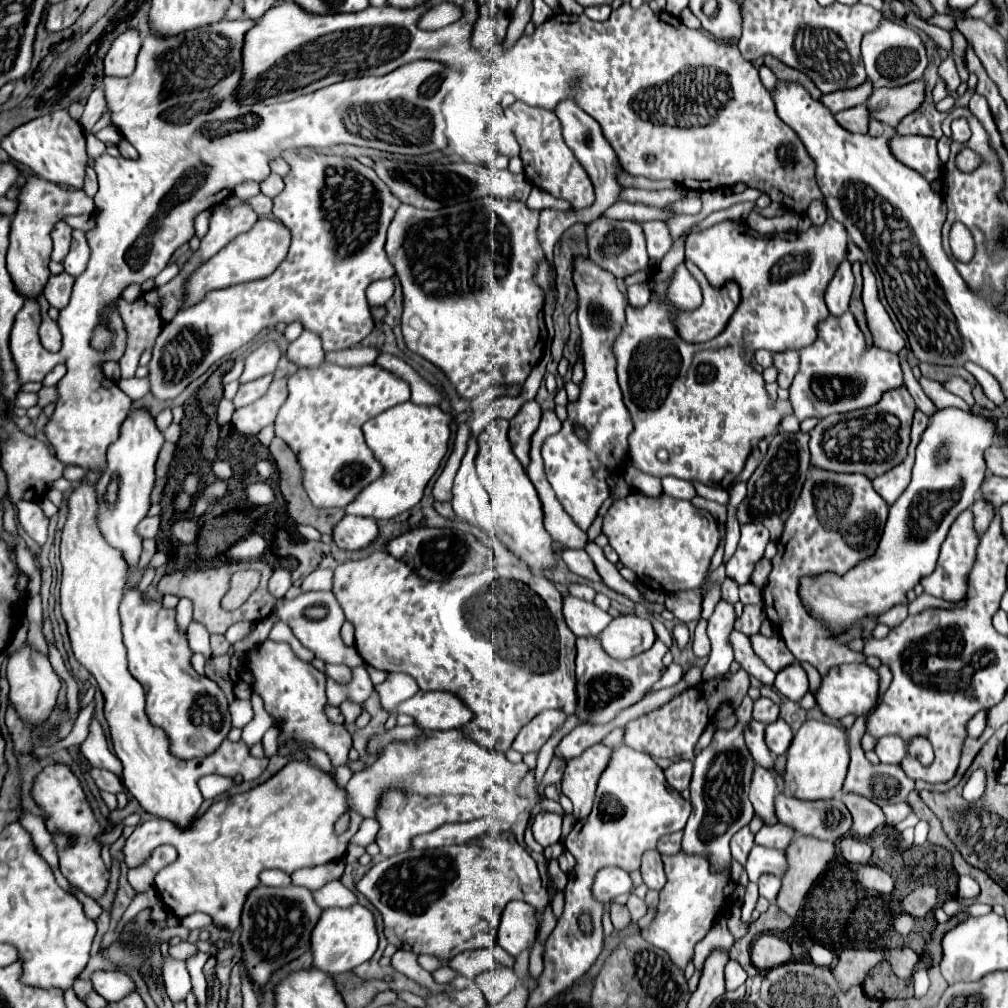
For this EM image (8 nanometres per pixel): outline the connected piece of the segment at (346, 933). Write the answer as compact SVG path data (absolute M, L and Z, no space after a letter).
M354 904L350 908L328 908L318 918L312 938L310 938L310 950L314 958L314 966L336 976L354 970L358 964L372 958L372 954L378 948L378 934L374 916L370 910L366 910L360 904Z

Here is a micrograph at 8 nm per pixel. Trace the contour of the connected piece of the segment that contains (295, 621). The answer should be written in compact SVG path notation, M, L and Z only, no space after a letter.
M302 592L298 598L294 600L278 600L276 610L274 610L282 622L286 622L292 632L296 634L296 638L316 654L316 658L330 662L330 664L338 664L338 656L342 654L352 654L354 650L350 650L342 636L340 636L340 628L344 624L344 610L340 608L336 596L332 592Z

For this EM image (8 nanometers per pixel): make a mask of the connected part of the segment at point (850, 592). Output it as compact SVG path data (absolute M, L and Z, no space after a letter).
M940 408L930 416L930 424L924 430L918 446L916 446L916 462L912 470L912 482L908 488L902 492L902 496L896 500L896 504L890 506L890 516L884 526L884 534L880 538L880 544L874 552L864 562L858 562L854 568L850 568L846 574L838 576L834 572L824 572L816 576L802 576L798 594L800 600L804 602L804 608L808 614L812 614L814 620L826 622L830 630L836 632L846 632L848 626L854 622L866 618L866 614L884 614L890 608L898 604L908 604L906 594L914 590L916 584L920 584L922 578L930 576L932 570L936 568L940 544L944 542L952 522L958 518L960 512L972 506L976 500L982 482L986 478L986 460L984 452L994 444L994 434L996 434L996 418L974 414L974 412L964 412L958 408Z

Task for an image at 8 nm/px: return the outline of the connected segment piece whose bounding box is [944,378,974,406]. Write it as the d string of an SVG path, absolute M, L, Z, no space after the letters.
M950 378L950 380L944 384L944 388L948 388L952 394L958 394L960 398L964 398L964 400L968 402L968 406L974 404L974 398L972 398L972 394L970 394L970 386L968 386L966 380L962 380L962 378Z

